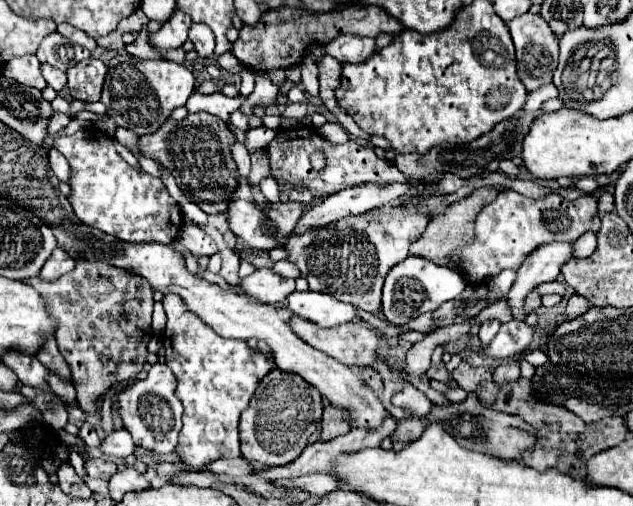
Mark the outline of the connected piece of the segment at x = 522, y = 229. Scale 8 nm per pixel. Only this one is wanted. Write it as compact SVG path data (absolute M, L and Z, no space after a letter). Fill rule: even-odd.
M502 191L498 197L482 209L482 213L476 219L476 239L470 247L460 249L454 257L458 261L458 267L464 269L470 283L482 283L490 275L498 275L504 269L518 269L524 259L538 249L540 245L546 245L546 241L576 241L586 231L598 233L600 229L600 213L598 213L598 197L596 195L584 195L576 201L568 201L560 195L548 195L544 199L528 199L516 191Z

